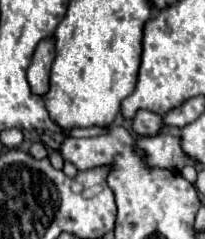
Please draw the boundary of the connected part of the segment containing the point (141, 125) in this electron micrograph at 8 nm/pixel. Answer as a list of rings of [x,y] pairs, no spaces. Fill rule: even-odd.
[[[139,110],[131,122],[133,130],[139,134],[139,136],[153,136],[161,130],[163,126],[163,118],[155,112],[149,112],[149,110]]]

